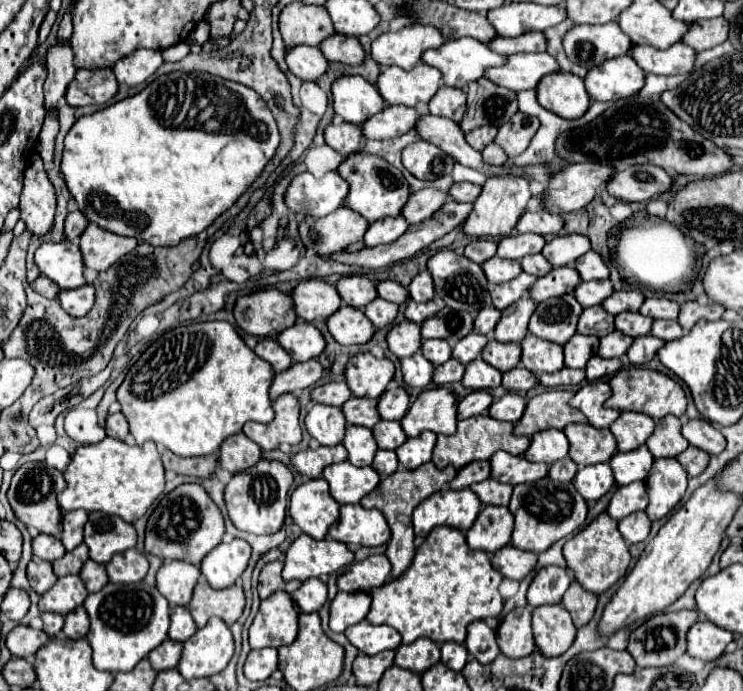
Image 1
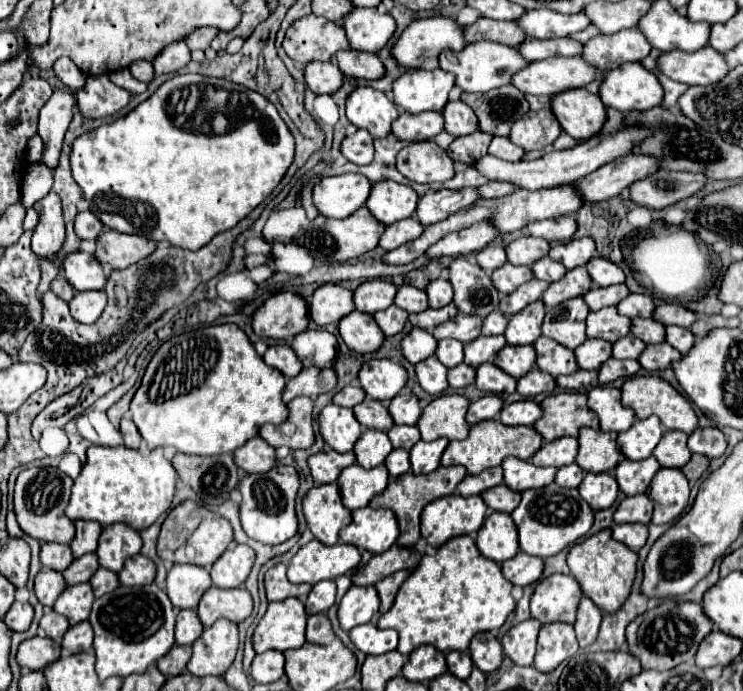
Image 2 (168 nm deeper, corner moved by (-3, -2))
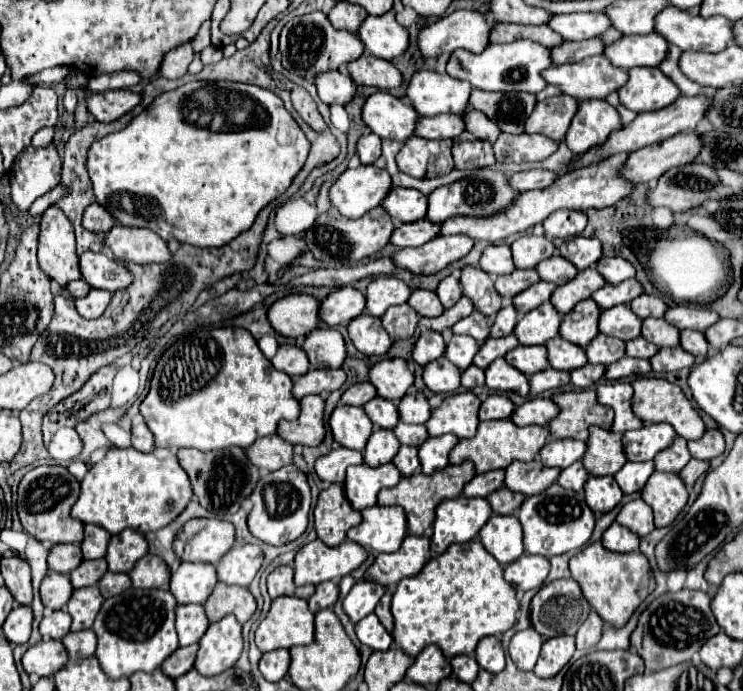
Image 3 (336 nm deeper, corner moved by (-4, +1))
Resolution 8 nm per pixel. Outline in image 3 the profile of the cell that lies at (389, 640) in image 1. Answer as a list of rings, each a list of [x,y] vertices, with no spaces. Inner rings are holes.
[[[375,614],[365,616],[355,624],[355,634],[361,644],[369,646],[371,650],[389,650],[393,644],[391,634],[383,628],[383,624],[377,620]]]

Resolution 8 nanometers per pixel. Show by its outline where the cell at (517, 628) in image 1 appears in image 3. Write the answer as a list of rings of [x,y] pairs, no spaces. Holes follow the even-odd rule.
[[[525,628],[525,630],[517,632],[511,638],[509,656],[517,664],[517,668],[521,668],[521,670],[533,670],[533,666],[535,666],[535,662],[539,658],[541,644],[543,644],[541,634],[537,634],[535,628]]]

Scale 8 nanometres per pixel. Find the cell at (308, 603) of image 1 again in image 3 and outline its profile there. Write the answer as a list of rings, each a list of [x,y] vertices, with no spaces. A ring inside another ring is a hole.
[[[321,582],[315,588],[315,594],[309,598],[309,610],[315,614],[319,610],[331,608],[339,598],[339,586],[335,582]]]

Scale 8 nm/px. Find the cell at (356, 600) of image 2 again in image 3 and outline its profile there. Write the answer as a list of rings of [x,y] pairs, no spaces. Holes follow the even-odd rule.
[[[359,580],[351,588],[351,592],[345,596],[343,610],[351,618],[351,622],[357,624],[361,618],[369,616],[375,610],[383,594],[385,594],[385,586],[369,582],[369,580]]]

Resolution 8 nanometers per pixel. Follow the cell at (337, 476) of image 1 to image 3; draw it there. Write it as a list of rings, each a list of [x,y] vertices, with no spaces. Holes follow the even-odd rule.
[[[367,464],[349,466],[345,478],[345,494],[355,510],[369,508],[377,504],[377,494],[381,488],[391,488],[401,480],[401,472],[393,464],[371,468]]]

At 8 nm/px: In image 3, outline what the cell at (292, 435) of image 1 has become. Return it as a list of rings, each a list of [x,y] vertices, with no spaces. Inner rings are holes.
[[[305,396],[301,400],[299,418],[293,422],[281,420],[277,426],[277,434],[291,444],[319,446],[325,438],[323,408],[325,408],[325,402],[321,396]]]

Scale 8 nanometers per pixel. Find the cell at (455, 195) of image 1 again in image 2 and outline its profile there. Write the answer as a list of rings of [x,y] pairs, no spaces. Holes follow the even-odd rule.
[[[490,181],[490,183],[480,187],[480,193],[482,193],[484,199],[492,199],[492,197],[510,195],[514,189],[516,189],[516,185],[508,183],[508,181]]]

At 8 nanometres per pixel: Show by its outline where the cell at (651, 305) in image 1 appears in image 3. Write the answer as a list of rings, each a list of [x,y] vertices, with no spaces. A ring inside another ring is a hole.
[[[671,306],[665,312],[665,320],[673,324],[675,328],[689,328],[689,330],[699,330],[703,332],[711,324],[719,320],[717,312],[705,310],[705,308],[689,308],[689,306]]]

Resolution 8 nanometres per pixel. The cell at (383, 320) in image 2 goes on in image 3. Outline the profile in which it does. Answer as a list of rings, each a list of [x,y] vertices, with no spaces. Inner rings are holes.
[[[399,304],[387,308],[387,312],[381,316],[383,328],[389,332],[393,340],[407,340],[413,336],[415,326],[417,326],[419,314],[409,308],[409,304]]]

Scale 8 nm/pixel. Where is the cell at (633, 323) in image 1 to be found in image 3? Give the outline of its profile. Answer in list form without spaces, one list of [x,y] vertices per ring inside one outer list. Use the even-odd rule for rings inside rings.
[[[645,318],[641,336],[659,348],[663,346],[679,346],[679,330],[673,328],[669,322],[663,318]]]

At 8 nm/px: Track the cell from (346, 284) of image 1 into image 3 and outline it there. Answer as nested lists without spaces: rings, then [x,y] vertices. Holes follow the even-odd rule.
[[[391,276],[371,280],[371,284],[367,286],[367,292],[365,292],[367,314],[373,314],[377,318],[383,316],[389,306],[407,302],[409,292],[411,292],[411,288],[405,282],[391,278]]]

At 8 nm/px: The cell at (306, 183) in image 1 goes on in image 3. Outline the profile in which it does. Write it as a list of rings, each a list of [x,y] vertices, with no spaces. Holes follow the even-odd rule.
[[[377,166],[347,168],[331,186],[331,204],[347,218],[361,218],[371,208],[377,208],[391,190],[389,174]]]

